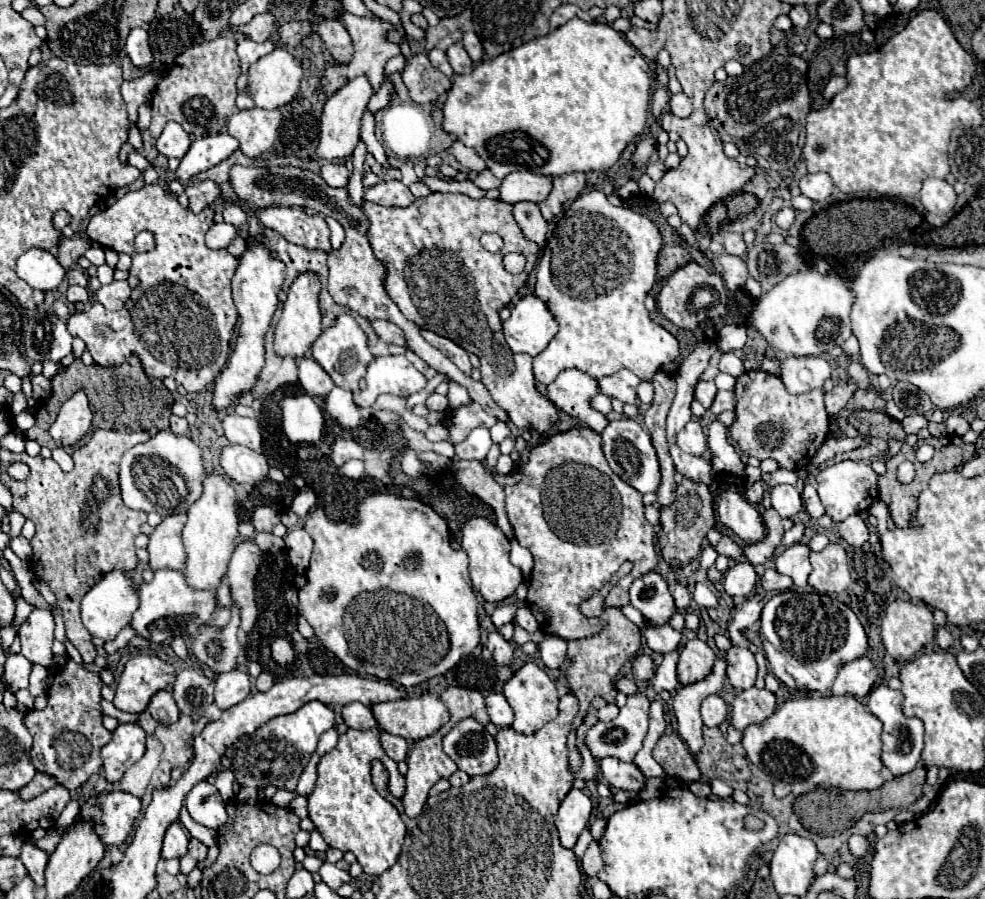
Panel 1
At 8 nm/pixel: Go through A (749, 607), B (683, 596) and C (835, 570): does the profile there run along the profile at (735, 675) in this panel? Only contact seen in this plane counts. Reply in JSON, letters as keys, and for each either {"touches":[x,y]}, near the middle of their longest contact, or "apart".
{"A":{"touches":[739,646]},"B":"apart","C":"apart"}

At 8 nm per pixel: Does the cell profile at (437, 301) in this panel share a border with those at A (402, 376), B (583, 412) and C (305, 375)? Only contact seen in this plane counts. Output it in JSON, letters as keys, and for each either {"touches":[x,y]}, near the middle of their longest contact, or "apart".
{"A":"apart","B":{"touches":[551,401]},"C":"apart"}

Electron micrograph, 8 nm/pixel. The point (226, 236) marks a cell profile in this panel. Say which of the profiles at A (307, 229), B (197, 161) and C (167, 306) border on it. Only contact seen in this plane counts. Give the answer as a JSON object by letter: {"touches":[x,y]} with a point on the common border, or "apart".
{"A":"apart","B":"apart","C":{"touches":[207,245]}}

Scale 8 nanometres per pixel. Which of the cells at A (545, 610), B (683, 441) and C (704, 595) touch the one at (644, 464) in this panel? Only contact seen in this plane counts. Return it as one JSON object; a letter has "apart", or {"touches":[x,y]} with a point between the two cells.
{"A":{"touches":[612,469]},"B":"apart","C":"apart"}

